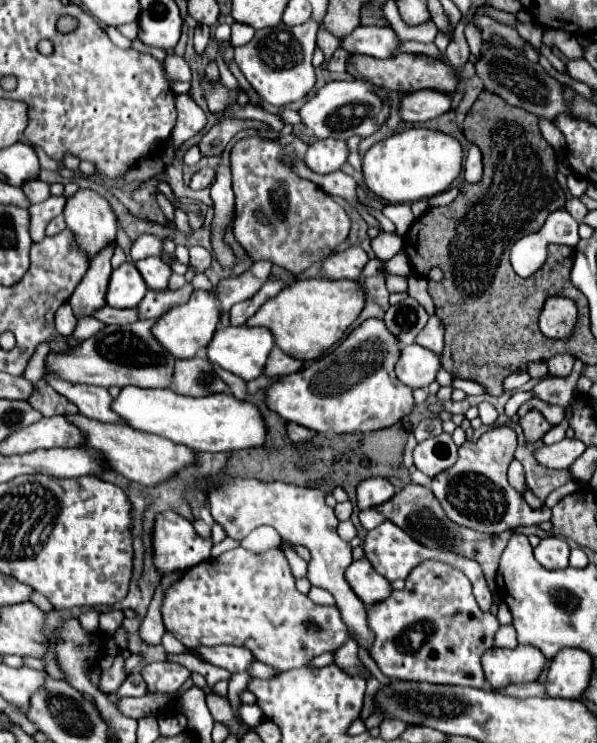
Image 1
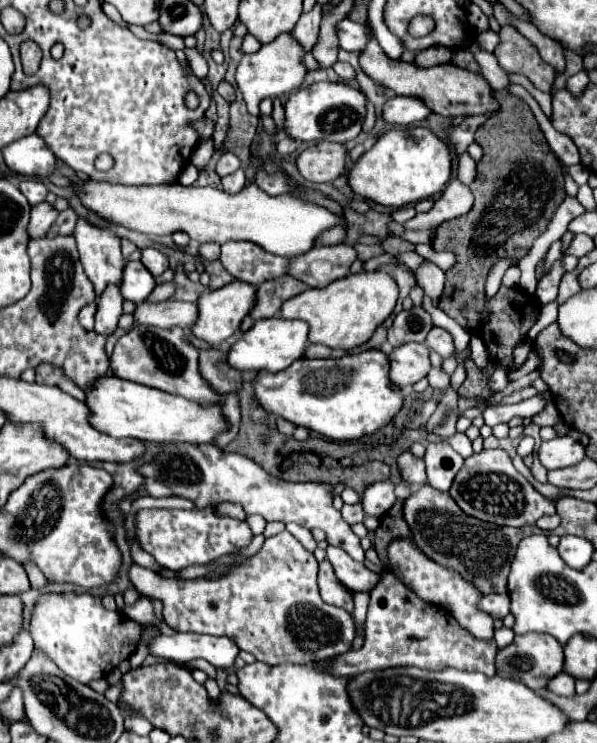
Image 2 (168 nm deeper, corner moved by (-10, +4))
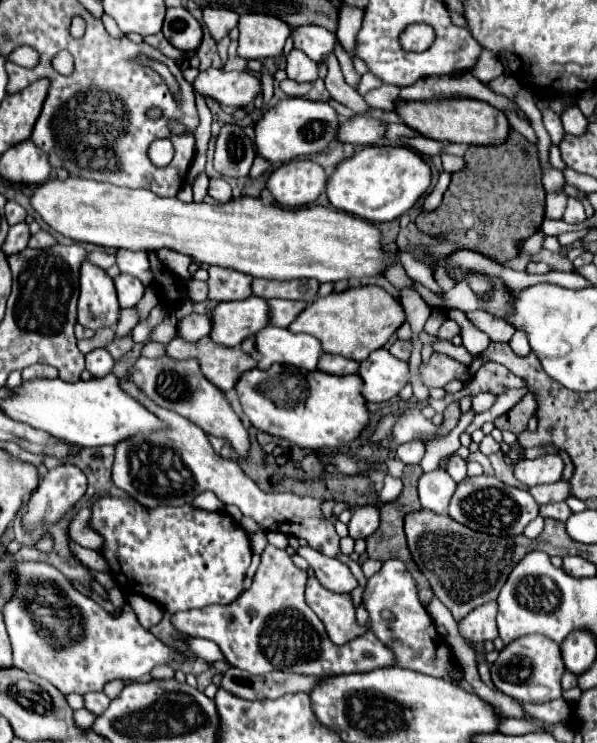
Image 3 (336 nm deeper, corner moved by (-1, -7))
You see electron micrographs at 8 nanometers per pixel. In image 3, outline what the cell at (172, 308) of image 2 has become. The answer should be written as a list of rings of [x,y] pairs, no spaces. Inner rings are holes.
[[[189,314],[179,320],[175,336],[185,342],[197,342],[199,338],[207,336],[211,330],[211,320],[205,314]]]

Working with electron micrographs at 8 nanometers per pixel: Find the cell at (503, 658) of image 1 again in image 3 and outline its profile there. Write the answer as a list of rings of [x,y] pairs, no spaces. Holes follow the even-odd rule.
[[[523,636],[513,644],[507,644],[499,658],[491,664],[491,680],[497,690],[519,702],[549,702],[561,696],[561,676],[565,672],[559,646],[543,636]]]

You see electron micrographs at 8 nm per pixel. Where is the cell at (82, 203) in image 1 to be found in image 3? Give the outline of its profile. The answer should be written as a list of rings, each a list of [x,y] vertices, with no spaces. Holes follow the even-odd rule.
[[[85,258],[81,264],[79,282],[81,296],[77,322],[91,330],[115,326],[119,322],[119,304],[113,278],[109,278],[103,268],[95,266],[89,258]]]

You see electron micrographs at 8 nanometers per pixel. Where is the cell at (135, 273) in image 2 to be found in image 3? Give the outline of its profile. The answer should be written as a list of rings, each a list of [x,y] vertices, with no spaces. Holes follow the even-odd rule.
[[[119,274],[115,278],[115,288],[117,288],[121,308],[135,306],[143,298],[143,292],[145,292],[145,286],[137,278],[133,278],[129,274]]]

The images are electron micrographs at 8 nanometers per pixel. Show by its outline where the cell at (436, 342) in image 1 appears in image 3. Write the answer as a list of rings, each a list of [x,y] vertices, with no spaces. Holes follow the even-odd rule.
[[[433,352],[431,360],[421,366],[421,376],[423,376],[423,382],[427,388],[431,388],[431,386],[441,388],[447,382],[451,382],[453,378],[461,378],[463,382],[469,378],[467,368],[461,362],[453,360],[447,354],[439,354],[439,352]]]

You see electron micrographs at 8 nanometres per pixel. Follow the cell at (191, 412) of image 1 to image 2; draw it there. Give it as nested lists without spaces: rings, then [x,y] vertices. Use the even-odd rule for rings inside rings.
[[[114,375],[98,379],[92,389],[86,391],[84,403],[90,409],[88,421],[92,427],[112,437],[132,437],[140,441],[188,441],[198,445],[214,441],[226,429],[226,419],[218,405],[204,409],[180,395],[170,395],[132,381],[122,381]]]

